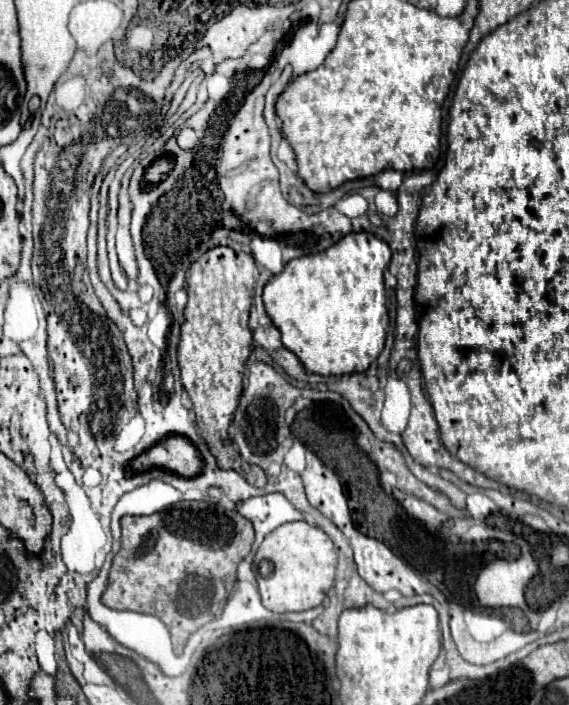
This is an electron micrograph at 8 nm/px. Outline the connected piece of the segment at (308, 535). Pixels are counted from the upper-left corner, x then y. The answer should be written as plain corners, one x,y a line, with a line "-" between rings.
308,522
282,524
266,536
254,556
262,604
272,612
300,612
320,606
334,584
336,546
324,530

